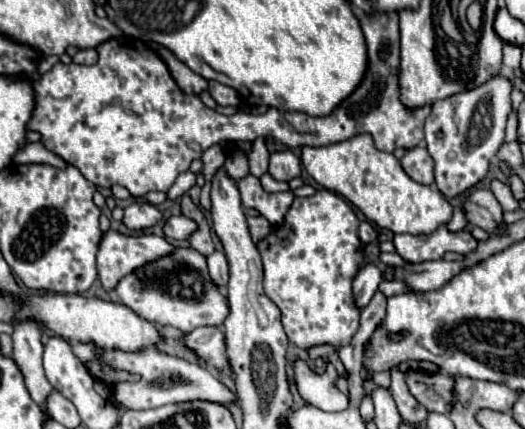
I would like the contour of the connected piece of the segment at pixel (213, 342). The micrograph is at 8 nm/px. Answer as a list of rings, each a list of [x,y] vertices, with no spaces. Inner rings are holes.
[[[201,326],[189,334],[183,334],[183,344],[193,350],[197,358],[205,362],[207,368],[225,374],[231,366],[225,354],[225,336],[219,326]]]

